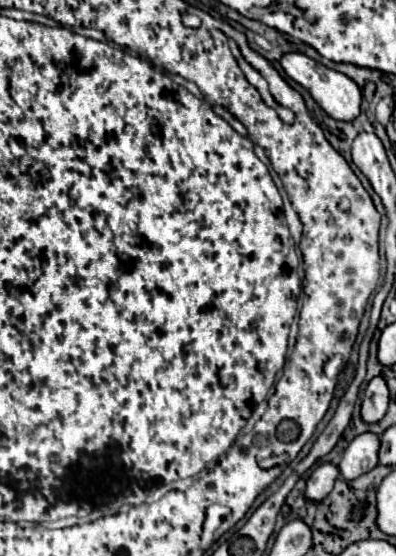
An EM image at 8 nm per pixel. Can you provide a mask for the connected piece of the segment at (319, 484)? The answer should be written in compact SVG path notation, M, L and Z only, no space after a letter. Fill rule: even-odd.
M321 463L307 479L307 499L323 499L331 493L335 479L339 477L337 463Z

